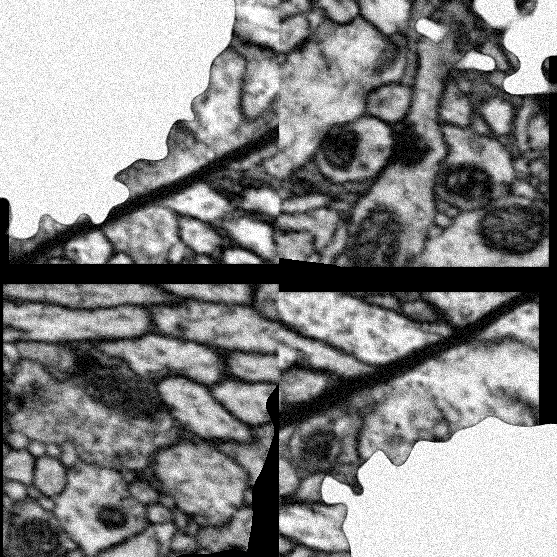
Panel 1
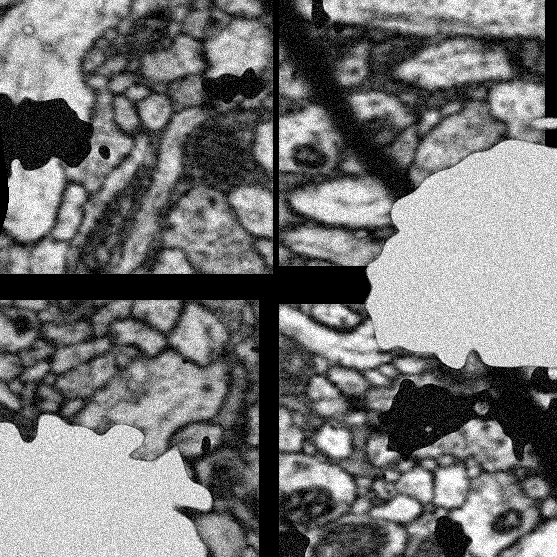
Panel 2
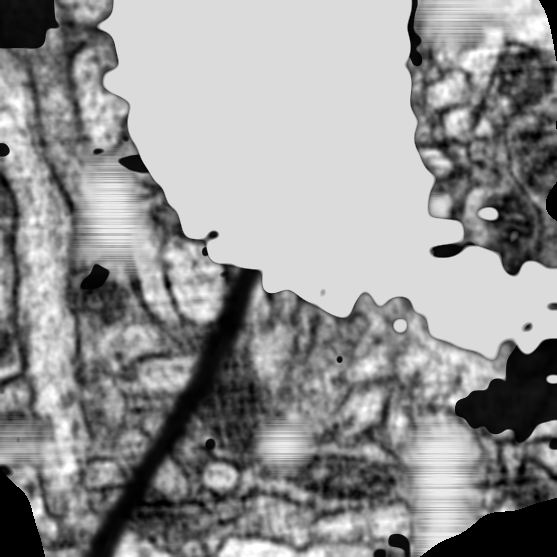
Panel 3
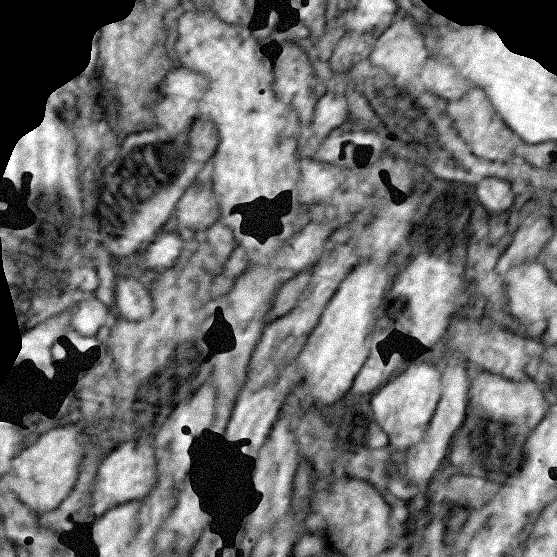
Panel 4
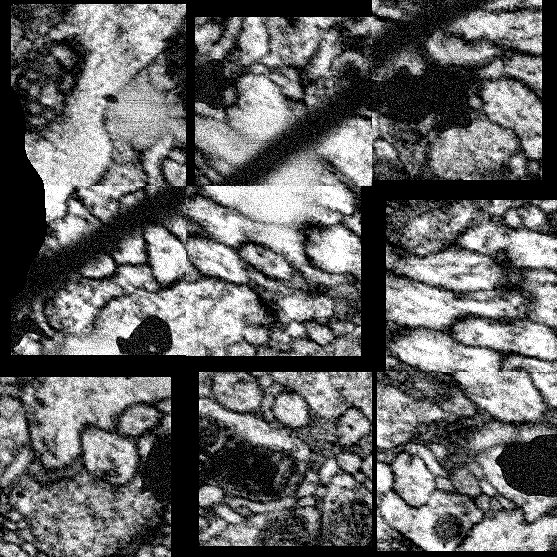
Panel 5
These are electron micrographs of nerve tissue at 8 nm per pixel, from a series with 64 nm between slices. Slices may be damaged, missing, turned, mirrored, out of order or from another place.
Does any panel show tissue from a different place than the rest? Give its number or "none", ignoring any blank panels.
none

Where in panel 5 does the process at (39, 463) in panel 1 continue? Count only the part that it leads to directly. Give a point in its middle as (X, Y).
(414, 480)

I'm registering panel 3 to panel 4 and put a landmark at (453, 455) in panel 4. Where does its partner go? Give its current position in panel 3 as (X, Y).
(125, 266)

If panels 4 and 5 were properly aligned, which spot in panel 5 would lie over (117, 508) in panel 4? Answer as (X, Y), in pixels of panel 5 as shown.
(549, 399)

